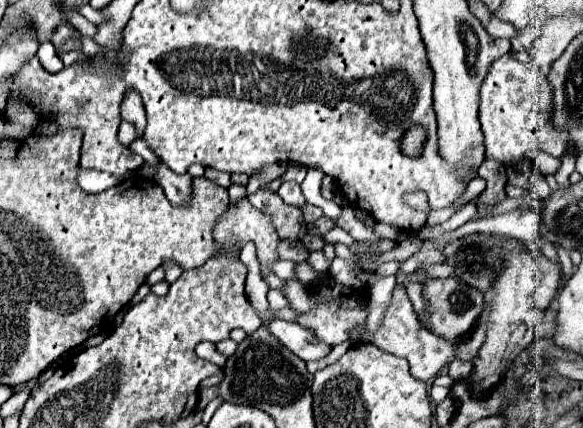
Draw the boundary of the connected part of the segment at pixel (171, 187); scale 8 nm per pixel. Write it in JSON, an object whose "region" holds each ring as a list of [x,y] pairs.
{"region":[[[159,164],[155,180],[159,182],[159,186],[165,190],[169,202],[173,206],[185,206],[191,200],[191,176],[189,174],[175,174],[171,172],[167,166]]]}

